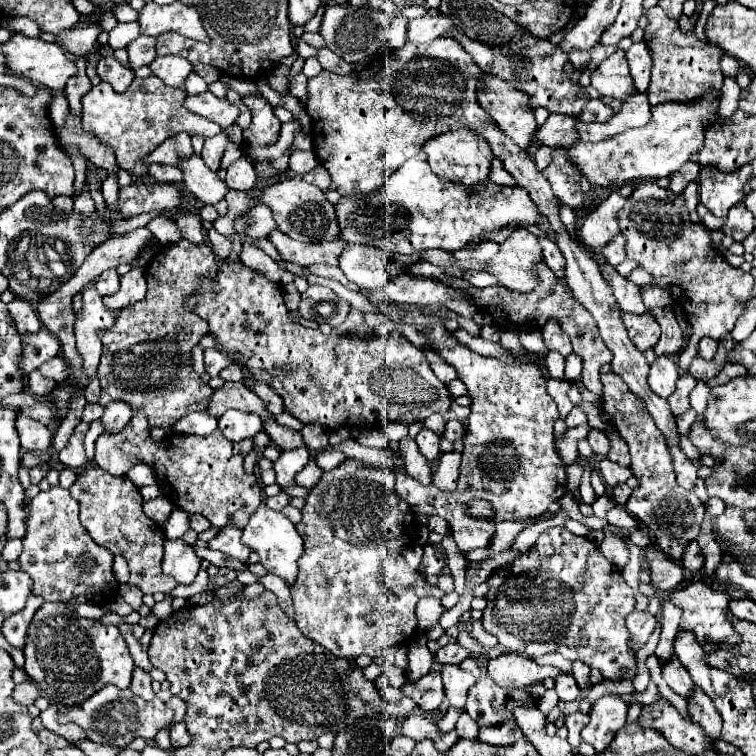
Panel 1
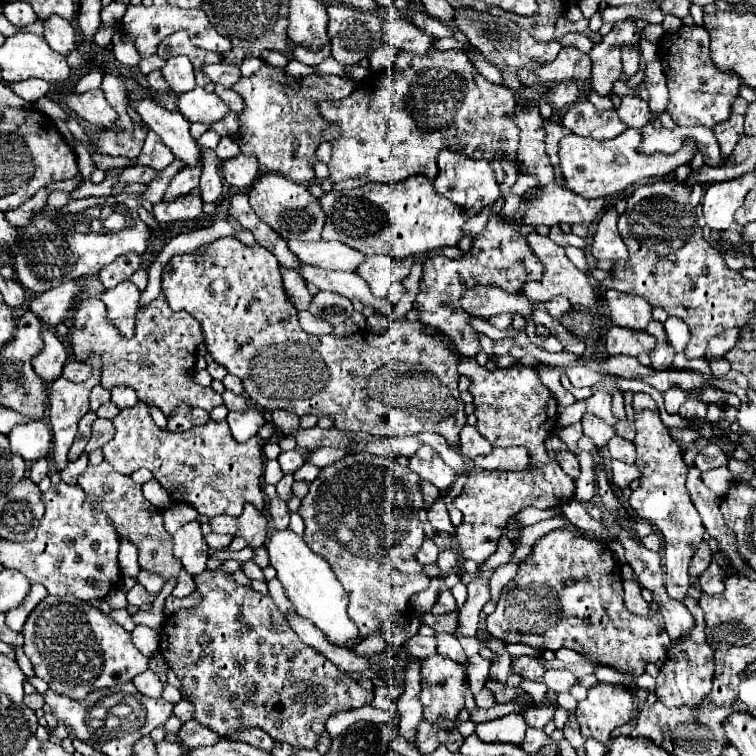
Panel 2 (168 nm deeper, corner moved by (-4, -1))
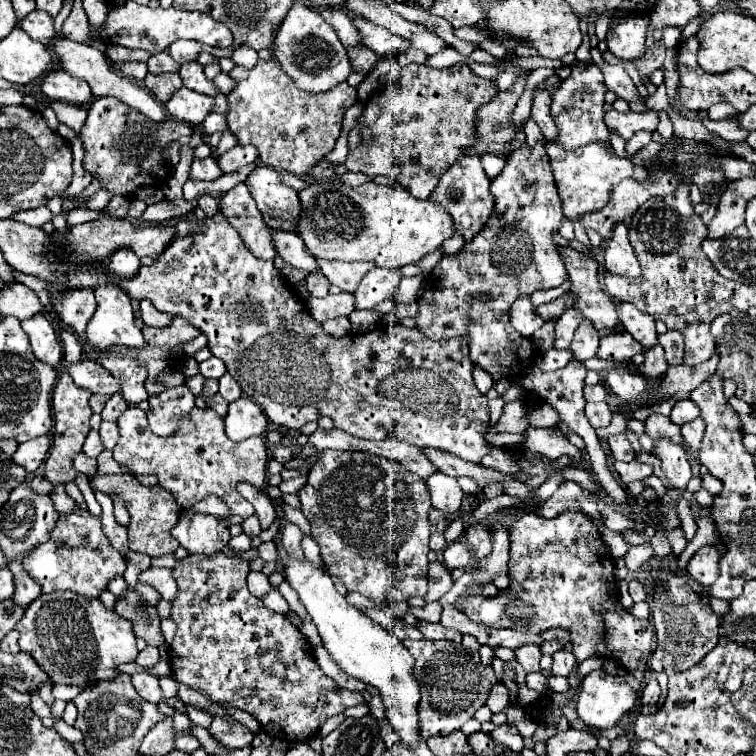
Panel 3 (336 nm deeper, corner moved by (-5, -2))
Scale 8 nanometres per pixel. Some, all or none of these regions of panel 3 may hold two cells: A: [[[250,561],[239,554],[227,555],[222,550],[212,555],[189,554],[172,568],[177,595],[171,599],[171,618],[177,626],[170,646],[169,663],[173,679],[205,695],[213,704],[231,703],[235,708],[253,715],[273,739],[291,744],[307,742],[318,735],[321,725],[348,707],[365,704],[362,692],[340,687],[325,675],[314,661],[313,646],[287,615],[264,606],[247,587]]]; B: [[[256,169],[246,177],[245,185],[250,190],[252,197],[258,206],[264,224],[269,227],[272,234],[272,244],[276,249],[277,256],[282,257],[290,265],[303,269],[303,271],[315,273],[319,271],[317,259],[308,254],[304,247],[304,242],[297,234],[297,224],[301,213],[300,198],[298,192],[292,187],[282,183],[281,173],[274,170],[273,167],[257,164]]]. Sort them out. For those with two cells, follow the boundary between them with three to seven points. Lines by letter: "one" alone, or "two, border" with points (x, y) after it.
A: one
B: two, border (269, 228), (289, 230), (296, 233)

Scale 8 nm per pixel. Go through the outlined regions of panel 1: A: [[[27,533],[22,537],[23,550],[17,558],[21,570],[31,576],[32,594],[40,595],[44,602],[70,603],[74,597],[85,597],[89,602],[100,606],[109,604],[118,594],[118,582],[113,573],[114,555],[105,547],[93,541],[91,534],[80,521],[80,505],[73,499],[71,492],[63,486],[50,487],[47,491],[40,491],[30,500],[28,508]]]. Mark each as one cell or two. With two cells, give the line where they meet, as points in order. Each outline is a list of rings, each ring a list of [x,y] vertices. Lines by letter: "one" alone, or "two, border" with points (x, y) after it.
A: one

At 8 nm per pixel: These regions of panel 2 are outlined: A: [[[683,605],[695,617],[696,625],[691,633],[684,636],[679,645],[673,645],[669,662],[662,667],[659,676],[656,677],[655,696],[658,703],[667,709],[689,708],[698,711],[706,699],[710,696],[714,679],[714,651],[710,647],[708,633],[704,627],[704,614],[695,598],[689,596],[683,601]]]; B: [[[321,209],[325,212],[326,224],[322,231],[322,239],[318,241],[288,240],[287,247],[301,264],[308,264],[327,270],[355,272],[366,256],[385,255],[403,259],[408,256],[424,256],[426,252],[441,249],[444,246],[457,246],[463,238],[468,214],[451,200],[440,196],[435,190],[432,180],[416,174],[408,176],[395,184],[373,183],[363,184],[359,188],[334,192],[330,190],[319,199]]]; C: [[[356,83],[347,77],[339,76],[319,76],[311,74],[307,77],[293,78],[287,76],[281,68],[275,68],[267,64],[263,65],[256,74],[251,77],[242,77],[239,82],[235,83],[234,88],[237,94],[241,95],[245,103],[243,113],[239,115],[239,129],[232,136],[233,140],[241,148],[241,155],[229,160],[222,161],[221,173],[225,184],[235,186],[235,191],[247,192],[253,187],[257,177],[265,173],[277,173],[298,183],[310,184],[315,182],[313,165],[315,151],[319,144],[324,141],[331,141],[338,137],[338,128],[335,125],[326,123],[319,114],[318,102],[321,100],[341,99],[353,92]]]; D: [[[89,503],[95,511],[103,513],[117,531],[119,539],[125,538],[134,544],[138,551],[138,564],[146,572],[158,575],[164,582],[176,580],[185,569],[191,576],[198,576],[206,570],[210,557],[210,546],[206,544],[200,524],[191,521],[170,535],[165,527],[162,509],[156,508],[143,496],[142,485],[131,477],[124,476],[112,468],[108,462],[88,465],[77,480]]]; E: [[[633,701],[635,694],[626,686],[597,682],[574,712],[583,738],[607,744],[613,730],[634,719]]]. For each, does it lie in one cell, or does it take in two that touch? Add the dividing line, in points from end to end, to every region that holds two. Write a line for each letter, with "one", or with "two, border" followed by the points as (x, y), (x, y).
A: one
B: two, border (322, 239), (337, 239), (366, 255)
C: two, border (242, 153), (252, 155), (256, 159), (257, 167), (261, 173)
D: two, border (172, 535), (171, 554), (183, 568)
E: one

